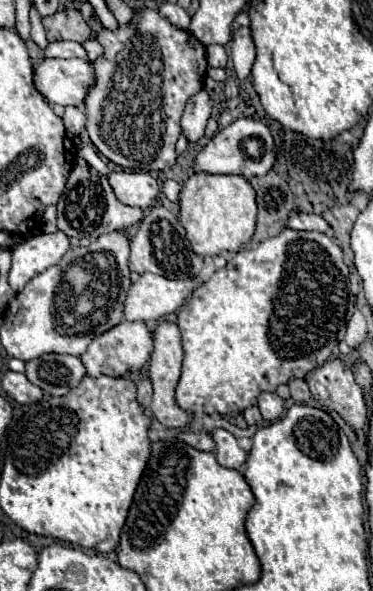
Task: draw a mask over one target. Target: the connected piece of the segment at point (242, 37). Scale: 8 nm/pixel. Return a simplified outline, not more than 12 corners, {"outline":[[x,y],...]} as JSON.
{"outline":[[234,28],[230,48],[240,80],[250,76],[256,48],[250,28]]}

